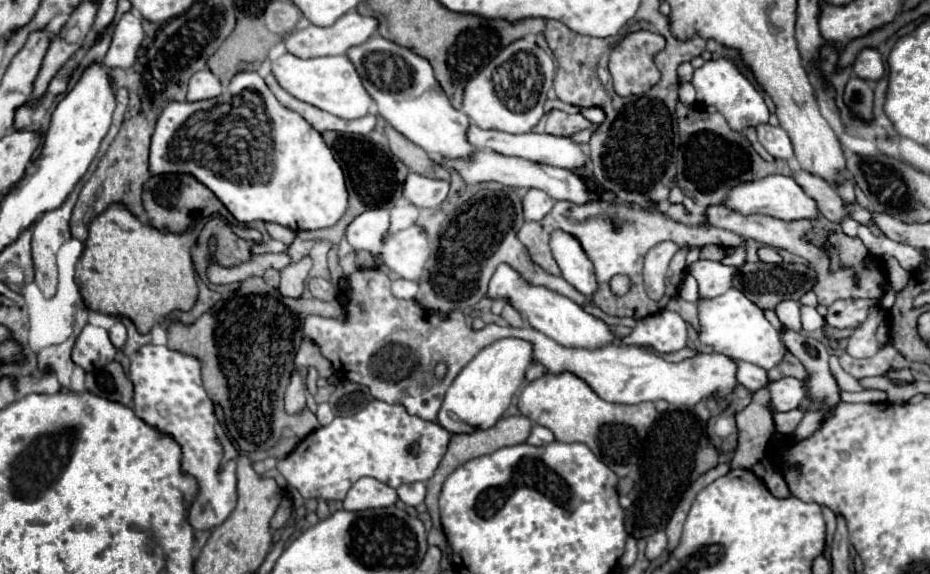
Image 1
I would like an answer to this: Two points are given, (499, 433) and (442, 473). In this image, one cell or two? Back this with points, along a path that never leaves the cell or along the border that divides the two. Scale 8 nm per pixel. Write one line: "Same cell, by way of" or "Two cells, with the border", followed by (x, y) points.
Same cell, by way of (471, 449)

